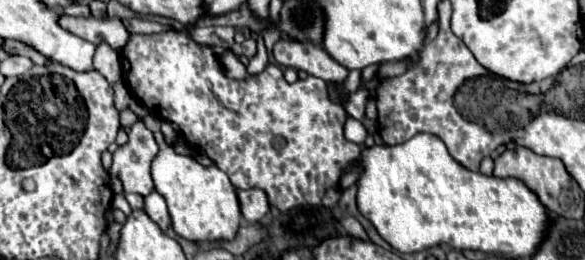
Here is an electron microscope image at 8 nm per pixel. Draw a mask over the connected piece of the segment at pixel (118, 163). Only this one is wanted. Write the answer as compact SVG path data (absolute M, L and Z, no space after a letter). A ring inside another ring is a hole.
M137 98L131 100L129 108L137 114L137 122L129 130L127 144L115 150L111 174L123 182L125 192L149 196L149 192L155 190L149 168L159 152L159 146L153 134L143 124L143 118L149 114L147 108Z

